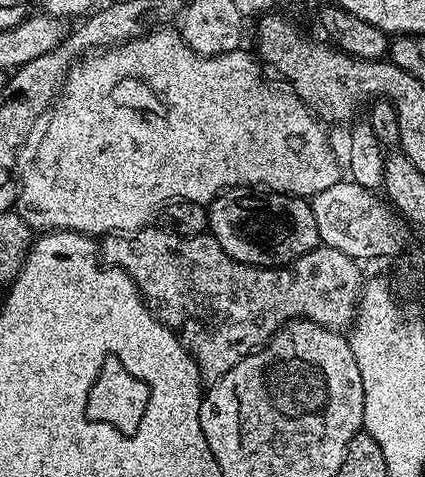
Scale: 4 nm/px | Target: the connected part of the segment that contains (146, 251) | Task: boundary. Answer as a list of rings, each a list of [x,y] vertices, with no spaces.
[[[148,226],[130,234],[108,234],[98,241],[97,251],[104,265],[120,268],[133,278],[147,307],[178,336],[195,359],[204,381],[220,380],[237,362],[266,345],[280,327],[293,319],[312,320],[336,330],[350,329],[355,319],[361,295],[360,265],[341,254],[341,250],[320,246],[284,267],[259,268],[229,258],[210,234],[179,236],[174,230],[155,227]]]

